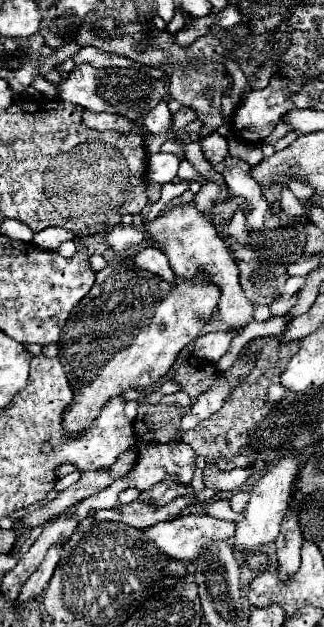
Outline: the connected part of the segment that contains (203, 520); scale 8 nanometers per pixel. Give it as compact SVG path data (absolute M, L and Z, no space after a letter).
M186 515L186 517L172 519L172 521L162 521L162 523L146 529L148 541L152 541L166 557L180 561L180 563L192 563L198 557L198 553L202 553L202 549L206 549L208 541L230 539L232 535L234 535L234 523L222 521L222 519L216 519L210 515Z

